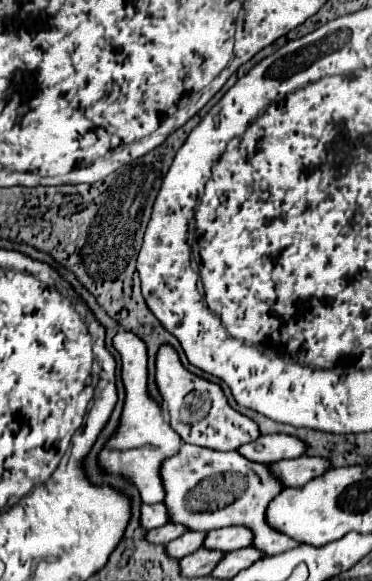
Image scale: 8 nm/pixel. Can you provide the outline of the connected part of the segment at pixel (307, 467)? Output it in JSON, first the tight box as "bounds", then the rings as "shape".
{"bounds":[268,456,330,488],"shape":[[[298,456],[292,460],[280,460],[272,462],[268,466],[272,470],[272,476],[280,480],[284,488],[302,488],[304,484],[310,482],[310,478],[316,478],[324,474],[330,466],[322,458],[312,458],[312,456]]]}

